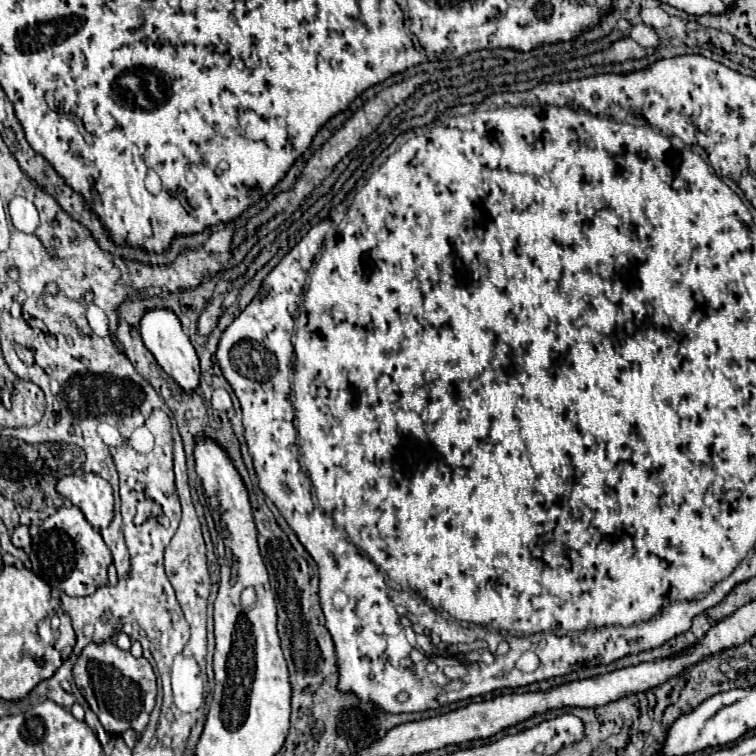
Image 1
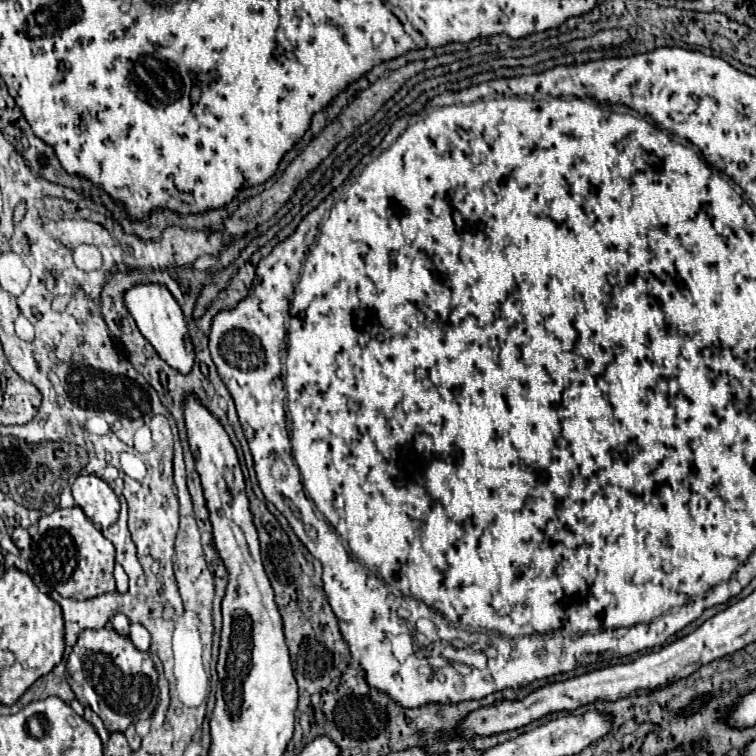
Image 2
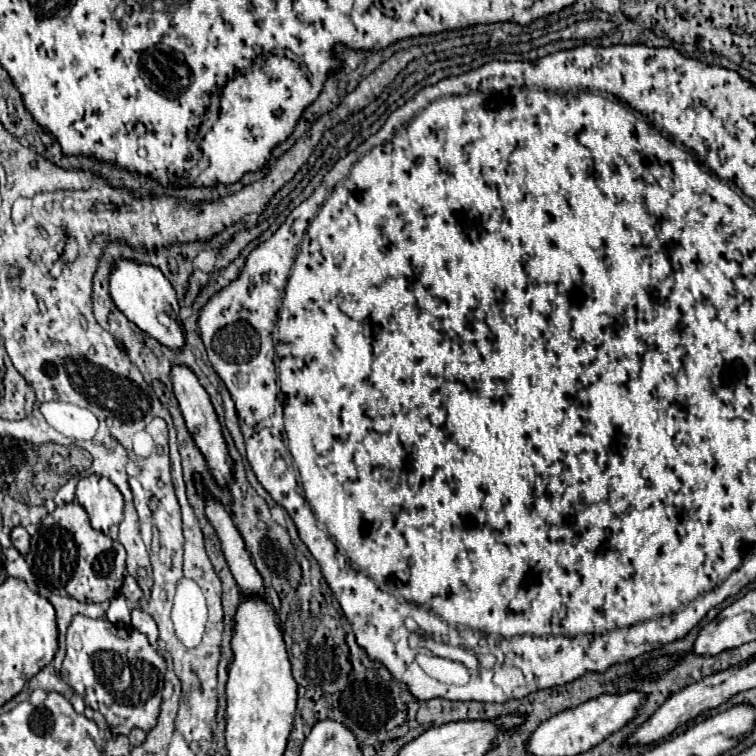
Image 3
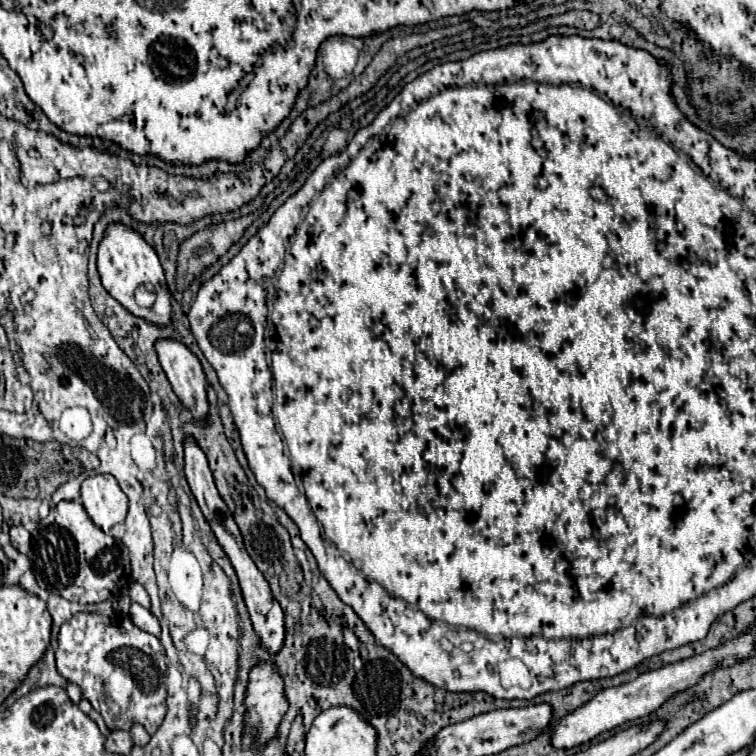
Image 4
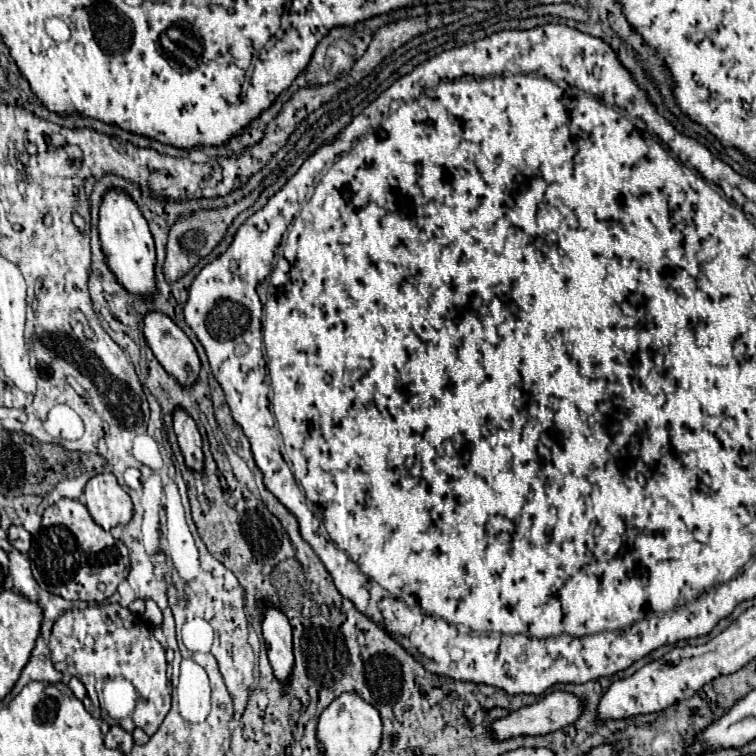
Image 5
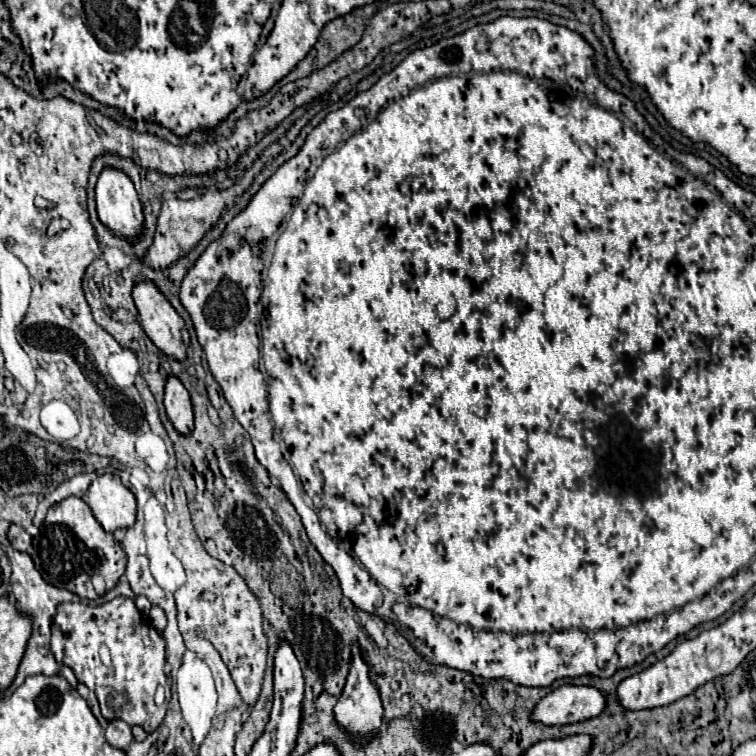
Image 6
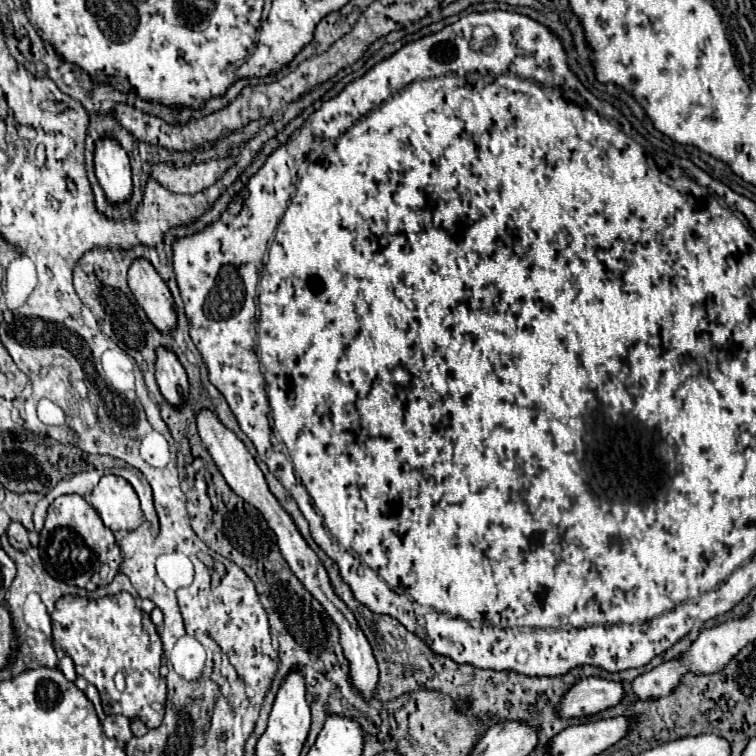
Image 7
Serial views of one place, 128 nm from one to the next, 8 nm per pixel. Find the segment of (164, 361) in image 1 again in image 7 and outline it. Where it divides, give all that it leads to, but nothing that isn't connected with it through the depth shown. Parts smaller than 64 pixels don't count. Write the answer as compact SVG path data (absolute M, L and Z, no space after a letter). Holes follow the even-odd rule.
M102 136L96 140L94 168L102 190L112 204L126 200L132 192L132 176L128 154L118 140Z

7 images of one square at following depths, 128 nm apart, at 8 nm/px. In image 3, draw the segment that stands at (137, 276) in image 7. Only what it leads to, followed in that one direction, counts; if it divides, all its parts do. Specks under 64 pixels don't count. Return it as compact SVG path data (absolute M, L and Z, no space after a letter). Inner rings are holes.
M174 364L172 370L170 370L170 380L174 384L174 394L178 398L178 404L180 404L180 410L184 414L184 420L186 420L186 426L196 442L196 446L200 448L200 452L204 452L206 460L208 460L208 466L212 468L212 476L216 476L216 482L220 486L226 486L230 476L232 476L232 458L228 456L228 448L224 444L224 438L222 438L222 430L220 430L220 422L216 418L216 412L212 408L212 402L210 402L210 396L208 392L204 390L204 386L200 384L198 376L184 364Z

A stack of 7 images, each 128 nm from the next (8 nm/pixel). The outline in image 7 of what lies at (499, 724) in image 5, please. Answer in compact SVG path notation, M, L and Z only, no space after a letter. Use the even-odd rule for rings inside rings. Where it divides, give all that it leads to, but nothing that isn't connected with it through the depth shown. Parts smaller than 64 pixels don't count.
M590 676L590 678L576 682L570 688L570 692L558 704L558 712L560 716L572 716L572 718L598 714L622 702L624 694L626 692L624 692L622 682Z

